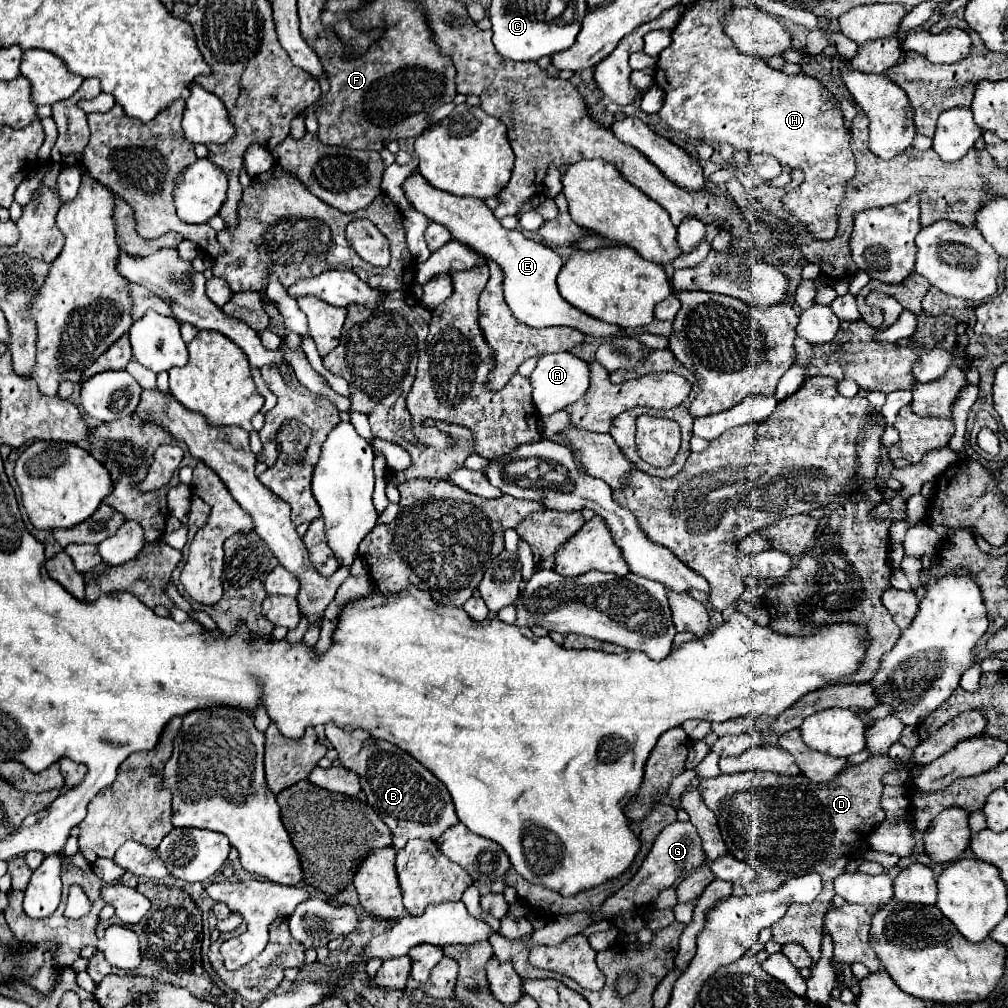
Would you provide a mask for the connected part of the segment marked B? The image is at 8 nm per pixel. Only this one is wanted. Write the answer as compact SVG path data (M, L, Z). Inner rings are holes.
M326 723L324 727L330 745L338 751L340 763L360 775L368 805L382 817L384 823L388 823L396 849L402 849L408 839L416 837L436 841L448 827L458 823L454 803L446 787L412 755L388 741L372 739L368 731L344 731L342 727L336 727L336 723Z

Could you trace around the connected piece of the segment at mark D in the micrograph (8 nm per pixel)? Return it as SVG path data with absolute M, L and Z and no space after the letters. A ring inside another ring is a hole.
M964 711L948 721L940 731L922 741L912 751L908 763L890 759L888 755L874 755L860 765L848 765L836 779L822 785L814 785L804 775L790 777L764 771L718 775L700 783L702 797L718 819L728 853L740 861L746 861L758 873L758 879L752 885L752 893L776 891L780 883L786 883L786 879L798 877L802 873L816 871L822 875L824 889L816 901L792 904L784 919L772 925L772 941L782 945L788 941L800 943L806 947L814 963L820 959L824 935L822 917L826 915L828 907L832 907L832 897L836 895L832 881L836 875L844 873L846 865L852 861L854 855L848 853L850 847L854 847L856 841L862 843L868 839L868 835L886 819L880 805L884 789L882 777L890 771L900 771L910 765L928 765L950 751L956 743L982 735L984 727L986 719L980 711ZM740 791L752 791L752 795L736 795Z

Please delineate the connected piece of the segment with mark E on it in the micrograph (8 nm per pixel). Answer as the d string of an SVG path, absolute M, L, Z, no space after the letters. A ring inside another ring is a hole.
M412 173L404 181L402 189L404 189L408 201L418 211L422 211L430 221L448 227L448 231L452 233L452 237L456 241L474 249L482 257L496 261L502 267L504 297L518 321L530 325L530 327L536 327L536 329L544 329L544 327L552 327L552 325L568 325L568 327L578 329L592 337L612 337L612 335L620 333L620 327L608 325L594 317L588 317L588 315L580 313L580 309L568 305L562 299L558 285L556 285L556 277L562 269L560 255L554 249L546 247L544 243L528 239L518 229L514 229L514 231L504 229L500 225L500 221L494 217L492 209L488 209L484 201L474 199L474 197L448 195L446 191L434 189L430 183L426 183L426 179L420 173ZM448 197L450 197L450 201L448 201Z

